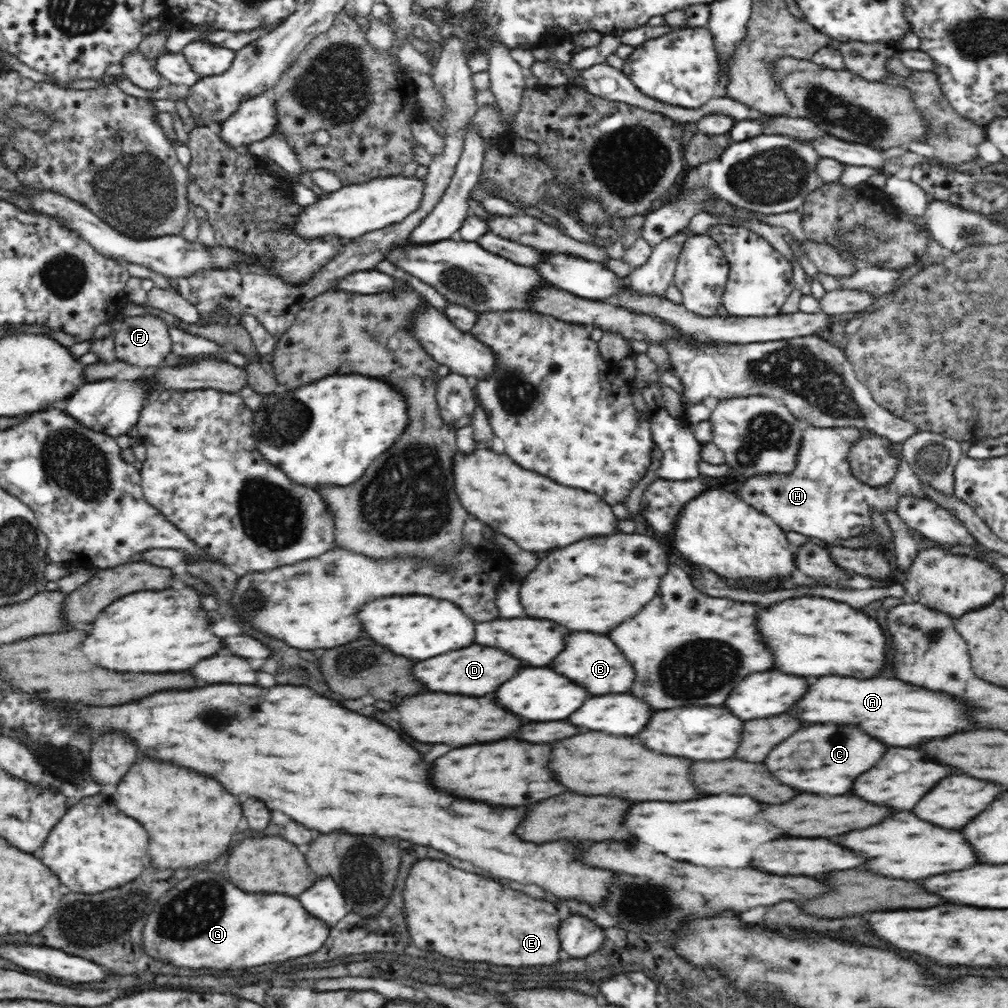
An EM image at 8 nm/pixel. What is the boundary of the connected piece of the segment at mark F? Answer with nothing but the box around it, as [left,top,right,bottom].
[114,315,172,368]

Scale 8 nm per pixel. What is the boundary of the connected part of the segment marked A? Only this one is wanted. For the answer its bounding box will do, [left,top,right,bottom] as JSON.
[792,676,972,746]

